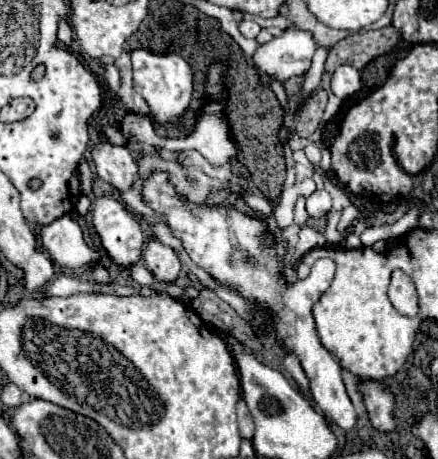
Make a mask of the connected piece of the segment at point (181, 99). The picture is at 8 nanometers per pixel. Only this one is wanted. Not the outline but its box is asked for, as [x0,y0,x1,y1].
[133,50,193,126]

